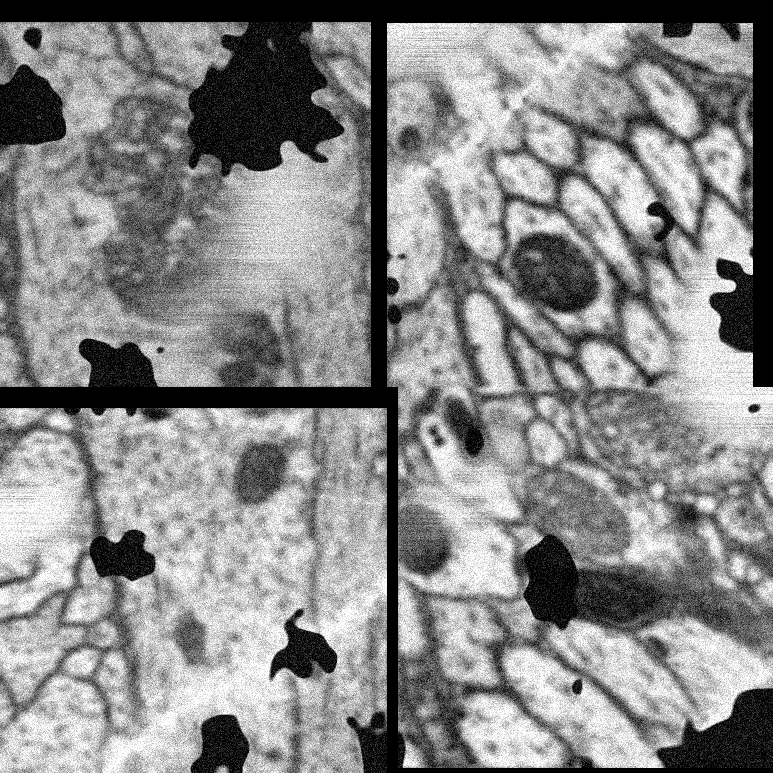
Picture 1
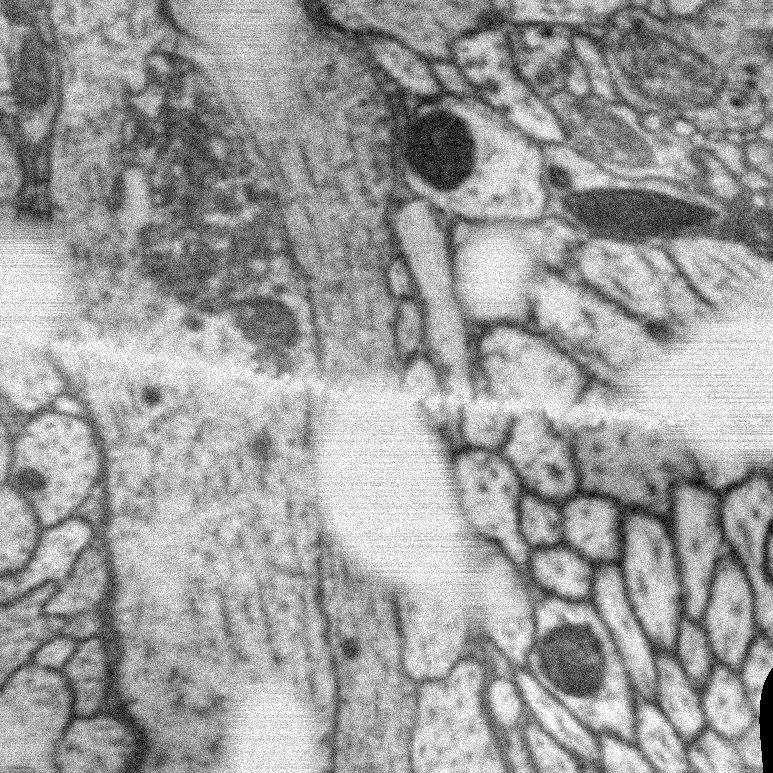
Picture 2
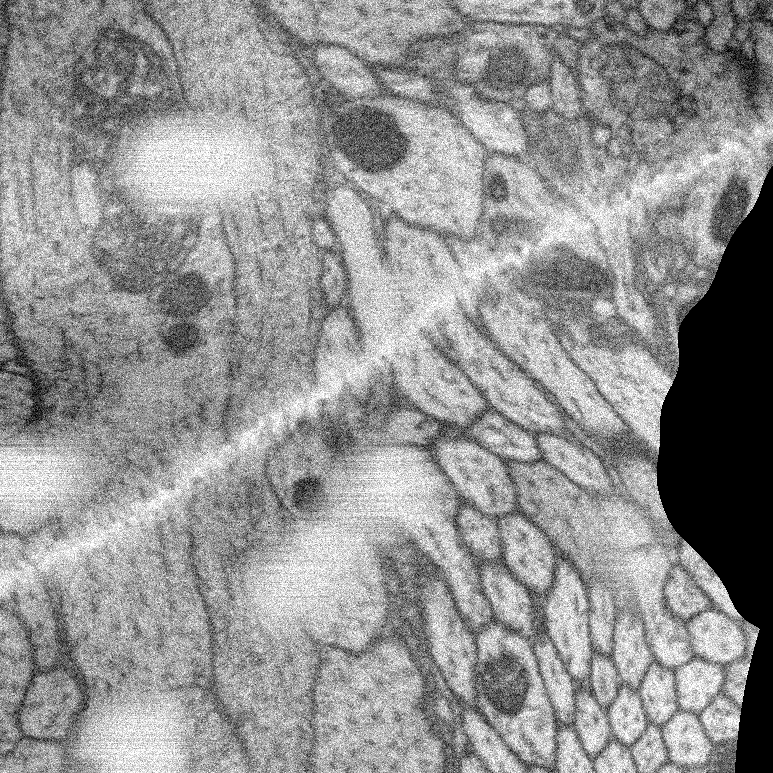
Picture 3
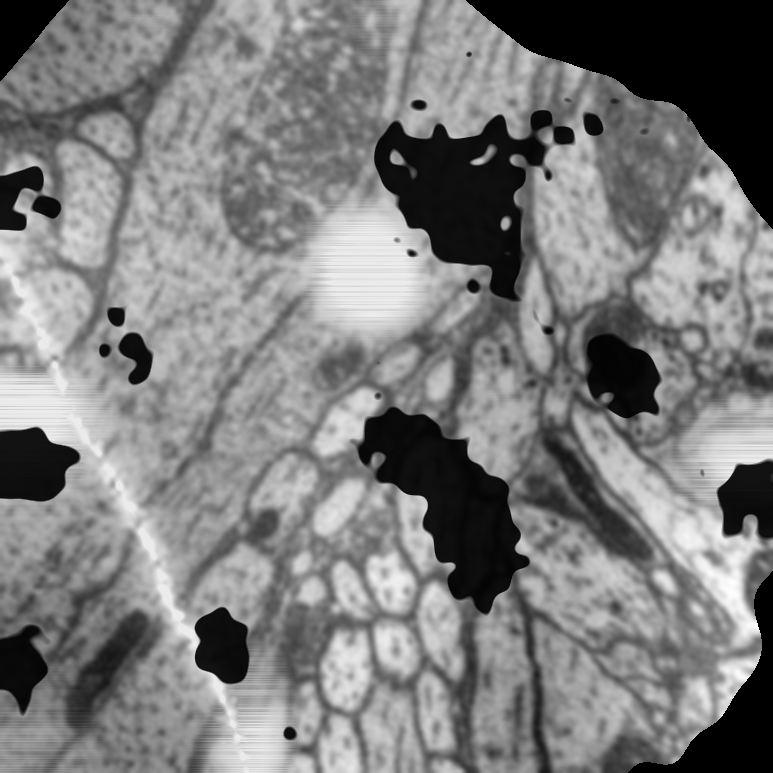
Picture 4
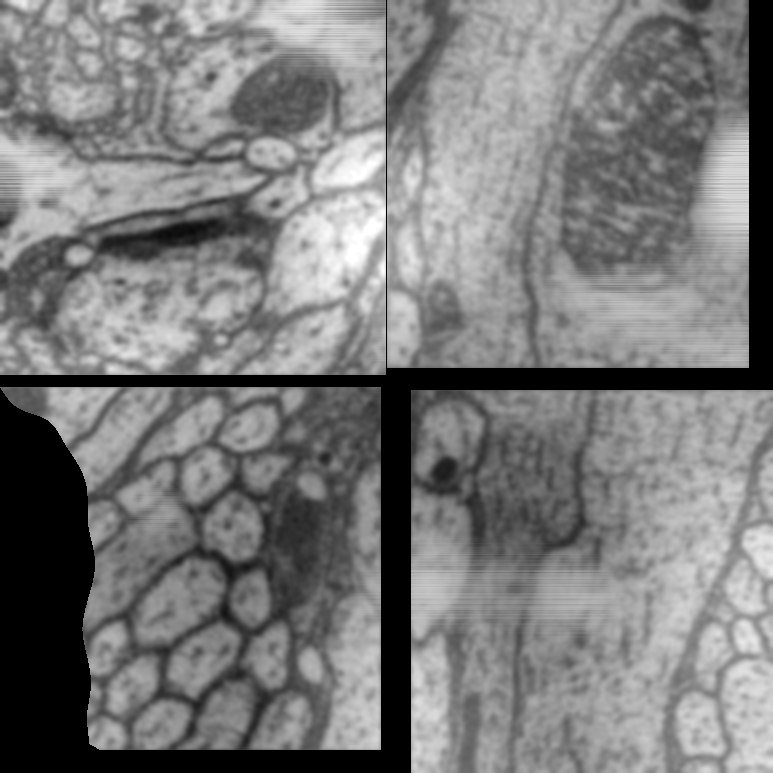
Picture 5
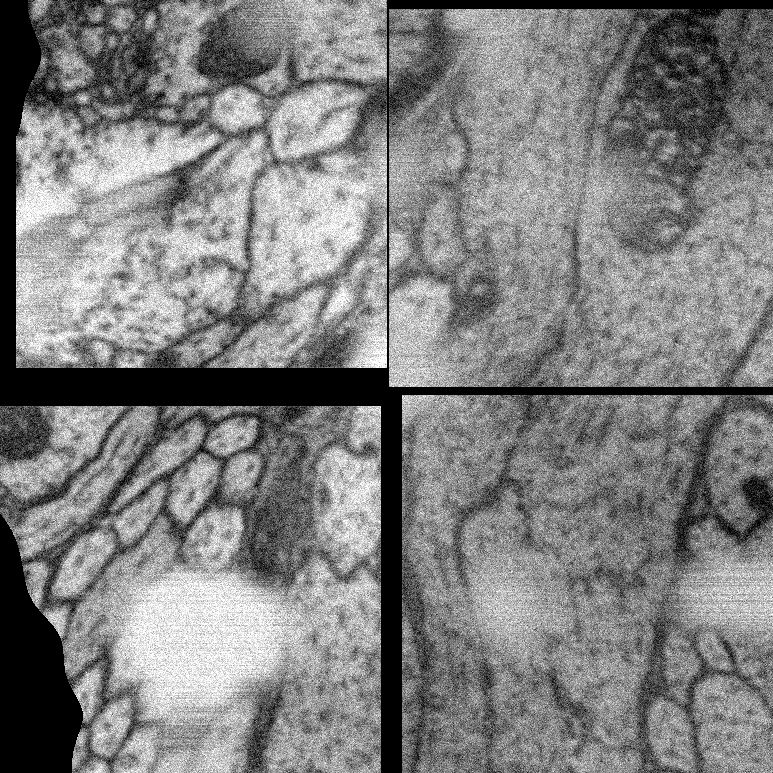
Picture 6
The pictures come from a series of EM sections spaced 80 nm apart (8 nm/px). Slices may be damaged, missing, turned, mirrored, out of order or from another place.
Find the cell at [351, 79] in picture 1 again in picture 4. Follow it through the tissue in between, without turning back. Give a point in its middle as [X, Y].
[535, 316]

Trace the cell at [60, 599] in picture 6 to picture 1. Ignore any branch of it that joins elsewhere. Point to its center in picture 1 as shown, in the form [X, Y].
[680, 112]

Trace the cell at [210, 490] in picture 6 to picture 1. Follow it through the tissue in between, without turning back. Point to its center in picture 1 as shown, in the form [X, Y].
[557, 27]

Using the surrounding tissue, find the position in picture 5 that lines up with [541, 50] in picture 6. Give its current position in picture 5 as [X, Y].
[504, 31]

